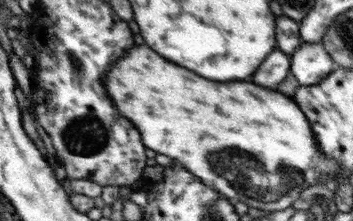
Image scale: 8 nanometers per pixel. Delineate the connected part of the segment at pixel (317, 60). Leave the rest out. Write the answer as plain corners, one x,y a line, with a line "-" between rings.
300,44
301,50
291,54
293,76
300,86
312,86
324,81
336,65
321,44

